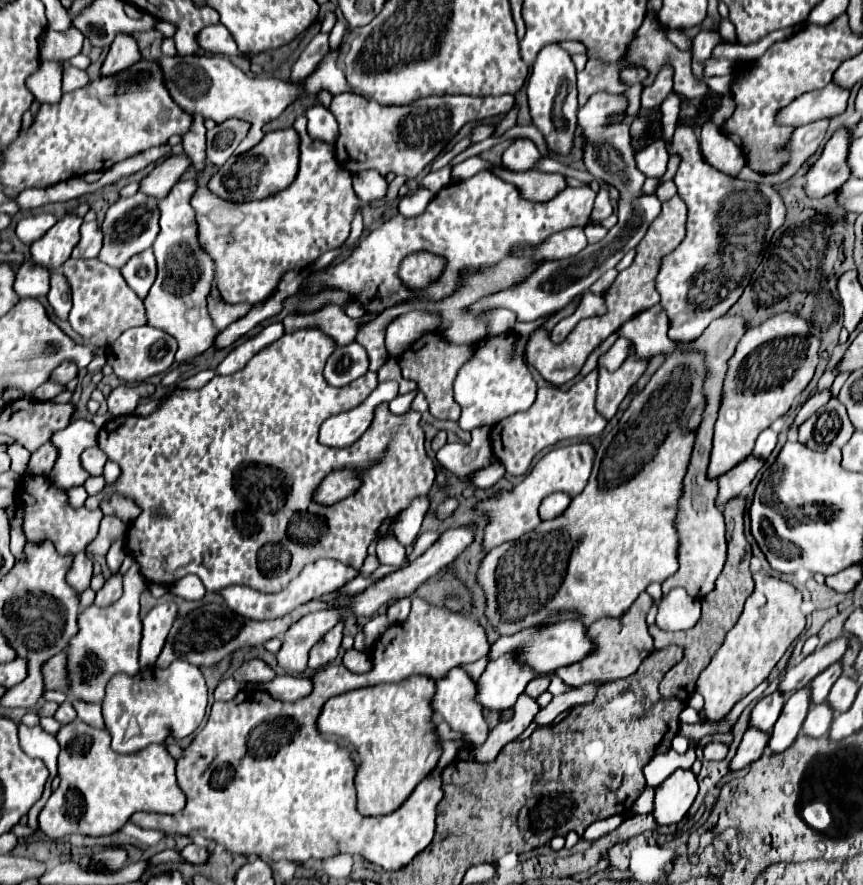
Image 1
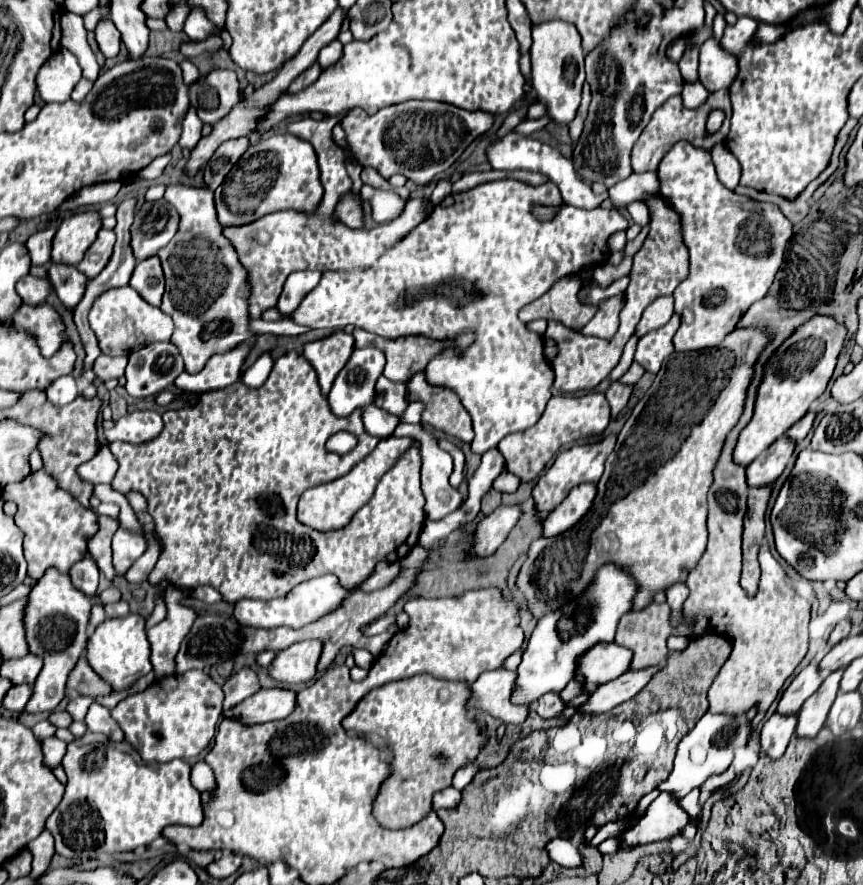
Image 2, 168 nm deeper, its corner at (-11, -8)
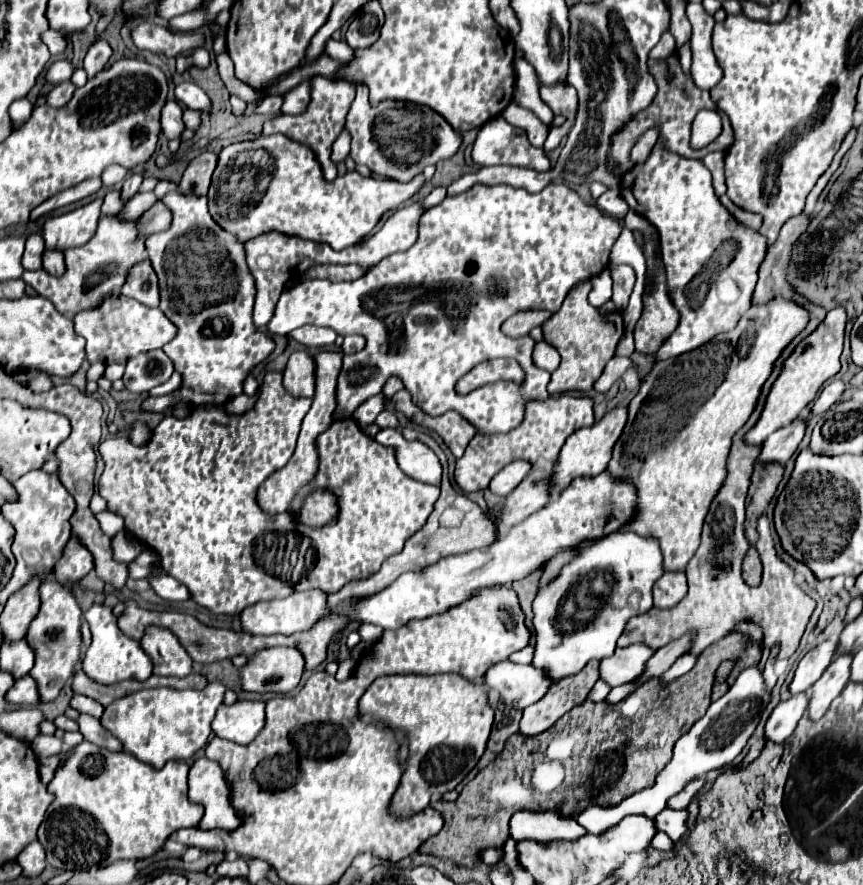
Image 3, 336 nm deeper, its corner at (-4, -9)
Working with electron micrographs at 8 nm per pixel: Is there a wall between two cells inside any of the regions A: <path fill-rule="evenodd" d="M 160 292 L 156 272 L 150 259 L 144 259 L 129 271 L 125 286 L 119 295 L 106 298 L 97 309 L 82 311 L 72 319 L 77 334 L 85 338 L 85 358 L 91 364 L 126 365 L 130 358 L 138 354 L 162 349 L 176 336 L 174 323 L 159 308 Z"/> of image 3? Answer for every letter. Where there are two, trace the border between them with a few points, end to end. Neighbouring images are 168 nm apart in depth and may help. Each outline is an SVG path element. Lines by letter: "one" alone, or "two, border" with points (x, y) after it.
A: two, border (120, 294), (131, 297), (144, 305), (158, 307)

